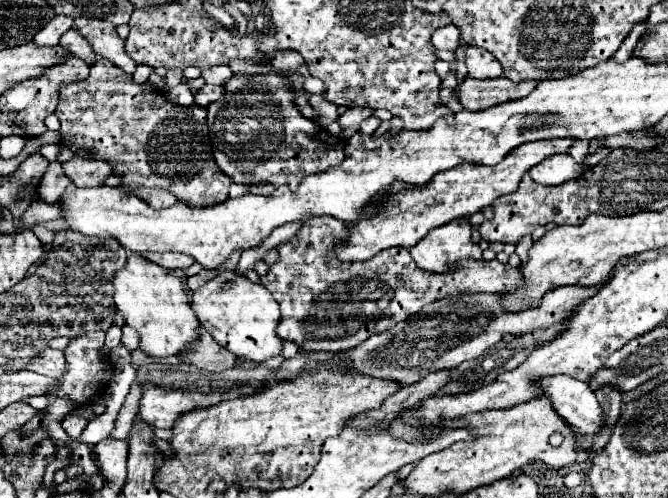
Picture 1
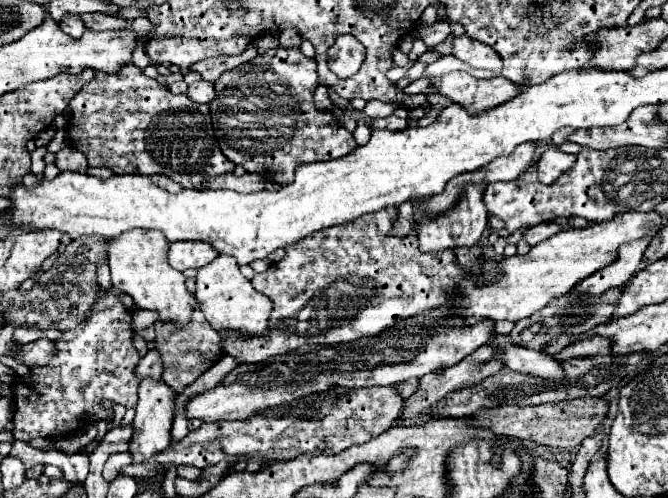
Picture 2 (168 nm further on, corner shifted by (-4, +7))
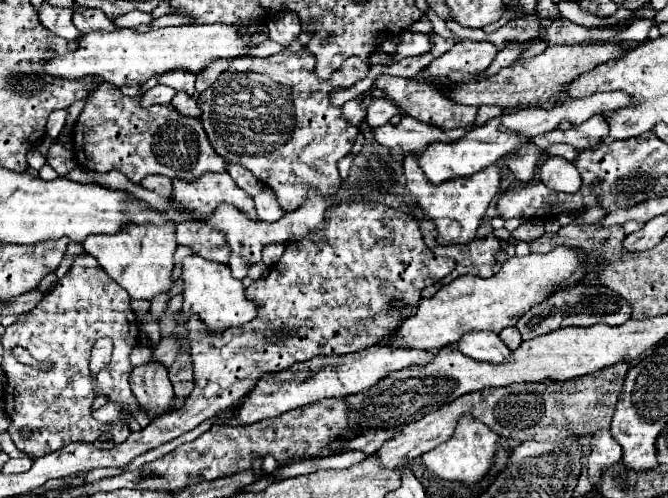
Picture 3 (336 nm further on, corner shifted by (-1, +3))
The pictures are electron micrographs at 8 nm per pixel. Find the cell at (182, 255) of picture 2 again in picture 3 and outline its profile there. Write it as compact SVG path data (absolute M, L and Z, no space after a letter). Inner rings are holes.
M181 223L177 227L177 243L189 247L195 255L203 259L211 259L219 263L229 261L229 245L225 237L207 225Z

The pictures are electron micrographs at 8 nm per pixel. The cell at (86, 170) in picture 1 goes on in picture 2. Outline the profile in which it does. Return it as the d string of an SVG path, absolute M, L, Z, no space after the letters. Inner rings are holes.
M64 147L56 153L56 167L60 171L78 171L78 173L84 173L86 171L86 157L78 151L78 149L72 149L72 147Z

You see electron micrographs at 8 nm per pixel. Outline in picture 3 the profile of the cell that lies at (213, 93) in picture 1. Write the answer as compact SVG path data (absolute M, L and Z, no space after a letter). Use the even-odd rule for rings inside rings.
M177 93L177 95L173 97L171 105L173 105L179 113L183 113L183 115L201 117L201 111L199 111L199 107L197 107L197 99L193 99L193 97L187 95L187 93Z

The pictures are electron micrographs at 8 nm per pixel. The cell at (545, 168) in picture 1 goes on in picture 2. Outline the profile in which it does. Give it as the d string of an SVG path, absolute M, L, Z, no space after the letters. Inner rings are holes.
M550 145L544 149L540 161L538 161L538 177L542 183L550 185L554 183L564 171L568 171L574 165L576 155L568 155L558 151L556 145Z

